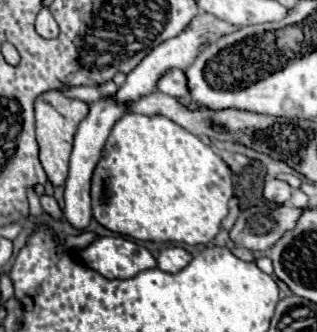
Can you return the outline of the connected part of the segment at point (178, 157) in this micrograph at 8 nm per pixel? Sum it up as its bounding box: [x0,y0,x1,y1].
[92,113,234,245]

